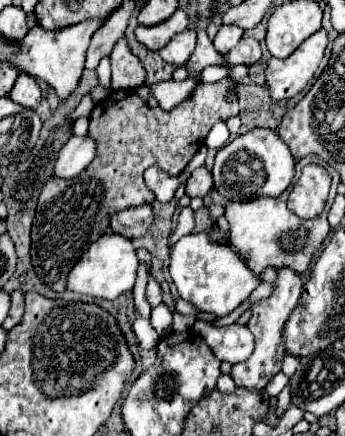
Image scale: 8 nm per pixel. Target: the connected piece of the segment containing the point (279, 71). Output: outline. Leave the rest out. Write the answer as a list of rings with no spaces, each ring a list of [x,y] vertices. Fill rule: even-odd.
[[[321,29],[315,35],[311,35],[287,59],[269,57],[265,67],[265,83],[269,89],[269,97],[273,101],[283,101],[303,91],[321,63],[325,47],[327,47],[327,33],[325,29]]]

